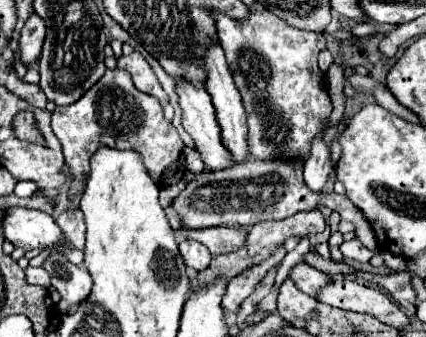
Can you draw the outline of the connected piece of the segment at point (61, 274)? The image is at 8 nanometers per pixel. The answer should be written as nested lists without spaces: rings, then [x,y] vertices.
[[[50,254],[42,266],[50,272],[52,286],[60,292],[60,312],[68,314],[74,306],[80,306],[92,292],[92,278],[88,270],[84,266],[72,264],[66,256]]]

